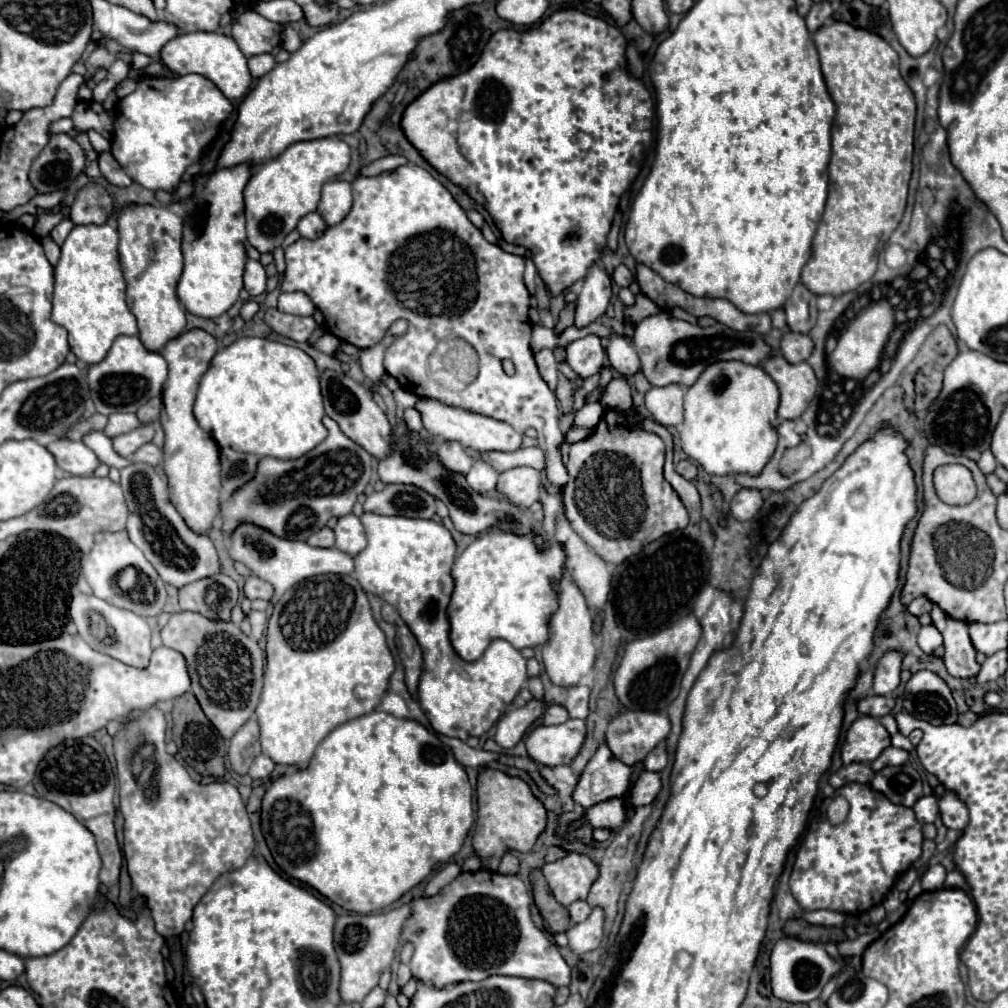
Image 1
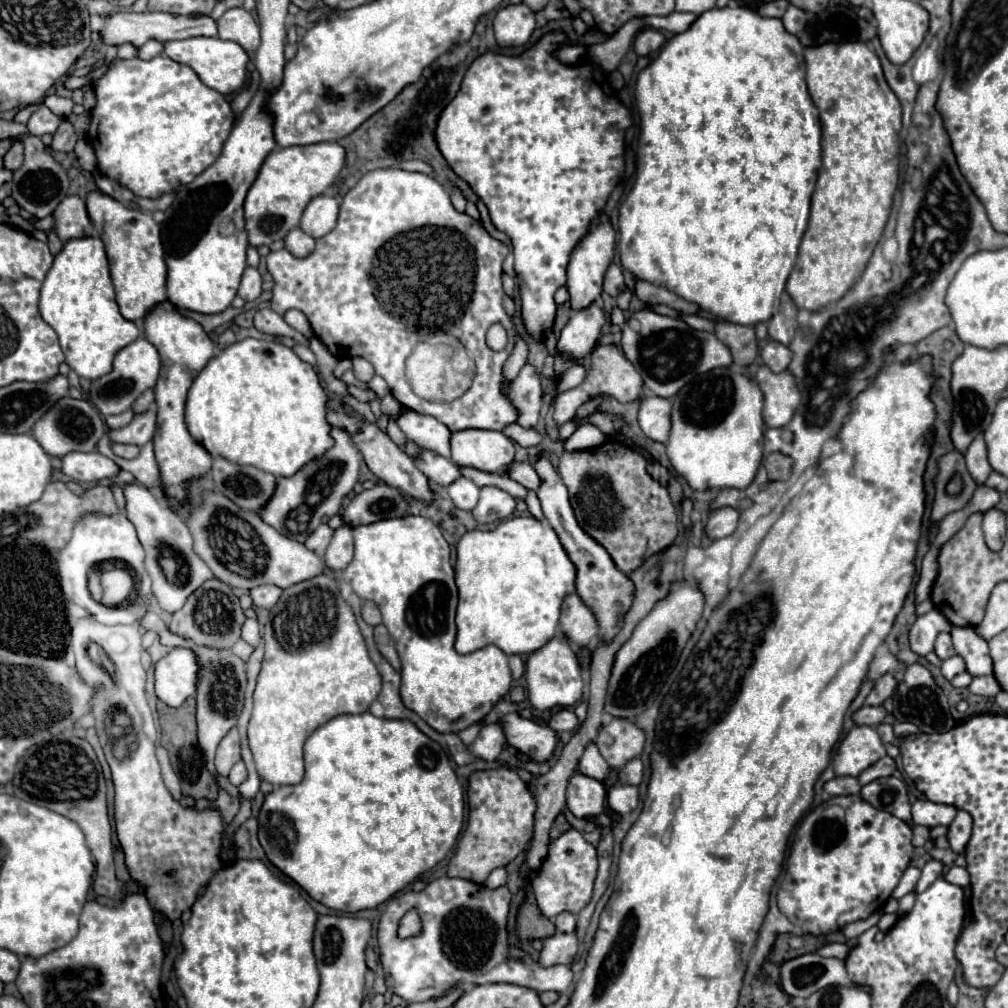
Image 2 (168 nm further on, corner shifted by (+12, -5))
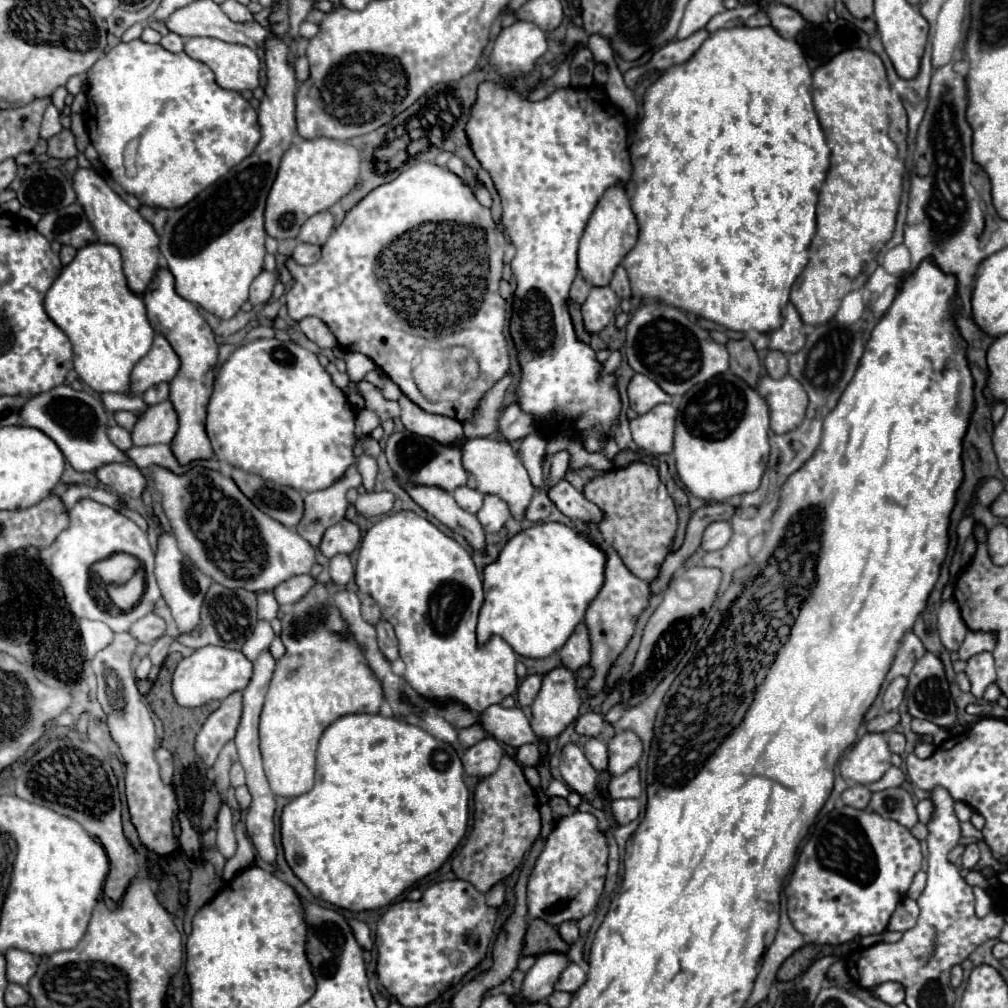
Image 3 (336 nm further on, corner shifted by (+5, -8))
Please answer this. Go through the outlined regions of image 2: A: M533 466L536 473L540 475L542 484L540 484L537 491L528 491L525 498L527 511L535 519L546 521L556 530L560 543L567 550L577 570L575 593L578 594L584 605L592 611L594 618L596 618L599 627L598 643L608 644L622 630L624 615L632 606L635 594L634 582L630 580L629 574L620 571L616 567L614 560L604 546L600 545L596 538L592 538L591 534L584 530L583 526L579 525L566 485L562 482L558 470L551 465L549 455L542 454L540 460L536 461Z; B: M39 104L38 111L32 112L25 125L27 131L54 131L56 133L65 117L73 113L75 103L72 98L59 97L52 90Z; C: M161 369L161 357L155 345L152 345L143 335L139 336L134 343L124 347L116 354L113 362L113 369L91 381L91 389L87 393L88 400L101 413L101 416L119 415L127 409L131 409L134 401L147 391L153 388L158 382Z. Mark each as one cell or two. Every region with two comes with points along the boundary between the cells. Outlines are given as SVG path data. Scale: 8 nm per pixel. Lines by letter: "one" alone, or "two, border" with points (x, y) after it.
A: two, border (537, 491), (536, 494), (539, 498), (540, 508), (545, 520)
B: two, border (41, 103), (45, 104), (63, 119)
C: one

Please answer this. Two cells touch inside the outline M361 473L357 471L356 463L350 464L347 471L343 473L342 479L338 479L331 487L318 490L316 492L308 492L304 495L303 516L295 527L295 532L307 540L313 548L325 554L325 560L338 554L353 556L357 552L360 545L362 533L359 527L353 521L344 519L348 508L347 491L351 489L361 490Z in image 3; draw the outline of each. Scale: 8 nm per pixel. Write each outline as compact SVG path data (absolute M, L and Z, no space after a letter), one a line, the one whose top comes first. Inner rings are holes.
M353 463L342 479L336 480L331 487L306 493L303 516L295 532L317 550L326 529L344 520L349 505L347 491L350 488L361 490L361 477L356 463Z
M340 520L338 524L326 529L317 552L321 556L321 552L323 552L327 561L338 554L353 556L357 552L358 545L360 545L360 539L362 539L362 533L353 521Z

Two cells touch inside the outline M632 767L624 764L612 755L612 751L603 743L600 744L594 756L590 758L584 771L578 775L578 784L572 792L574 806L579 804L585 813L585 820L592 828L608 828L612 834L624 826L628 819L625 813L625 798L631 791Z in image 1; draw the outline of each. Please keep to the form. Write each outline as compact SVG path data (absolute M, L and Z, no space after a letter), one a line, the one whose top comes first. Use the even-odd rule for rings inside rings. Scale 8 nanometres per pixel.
M605 743L600 744L584 771L578 775L572 804L579 804L585 813L606 800L628 798L631 776L632 767L613 756Z
M625 798L610 799L596 804L585 812L585 820L592 828L608 828L612 834L624 826L628 819L625 813Z

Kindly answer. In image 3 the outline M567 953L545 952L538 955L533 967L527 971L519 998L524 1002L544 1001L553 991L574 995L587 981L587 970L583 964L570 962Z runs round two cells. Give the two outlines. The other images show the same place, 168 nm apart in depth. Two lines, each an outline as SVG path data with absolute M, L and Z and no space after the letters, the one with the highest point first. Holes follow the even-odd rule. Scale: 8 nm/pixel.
M545 952L538 955L533 967L526 973L519 998L528 1003L546 1000L553 993L554 985L563 969L570 964L567 957L567 953L561 952Z
M570 962L567 968L563 969L563 972L559 975L559 980L554 985L554 991L569 992L574 995L574 992L578 992L585 981L587 981L585 966Z

